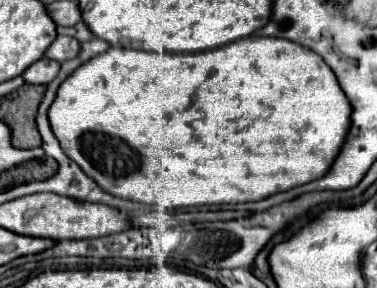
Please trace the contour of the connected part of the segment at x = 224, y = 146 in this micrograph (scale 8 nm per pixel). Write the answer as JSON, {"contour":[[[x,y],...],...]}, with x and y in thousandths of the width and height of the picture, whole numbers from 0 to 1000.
{"contour":[[[663,125],[573,174],[520,181],[520,188],[446,188],[446,181],[387,181],[387,174],[345,174],[345,167],[286,167],[281,181],[249,194],[228,222],[218,222],[196,257],[186,257],[154,306],[149,347],[127,382],[138,458],[149,465],[164,521],[281,667],[313,688],[334,688],[350,701],[403,708],[430,729],[451,722],[493,722],[493,715],[541,715],[541,708],[637,708],[637,701],[679,701],[700,694],[727,667],[769,660],[790,639],[817,639],[822,625],[854,618],[881,563],[891,556],[907,500],[918,493],[928,431],[934,431],[934,361],[923,333],[907,319],[891,257],[881,236],[828,181],[822,167],[801,167],[753,132],[700,132]]]}

